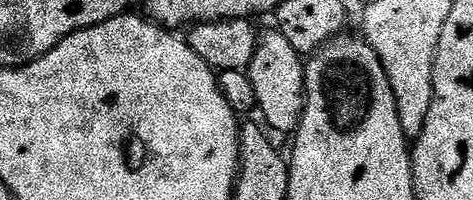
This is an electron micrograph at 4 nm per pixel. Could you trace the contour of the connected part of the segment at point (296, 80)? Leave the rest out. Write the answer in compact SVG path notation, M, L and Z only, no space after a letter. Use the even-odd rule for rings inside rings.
M271 29L267 35L263 34L254 45L254 56L250 59L248 74L252 81L257 110L262 110L262 115L266 118L265 126L271 132L297 131L298 122L302 119L302 106L306 100L306 69L303 56L290 44L288 37L284 37L277 29Z

